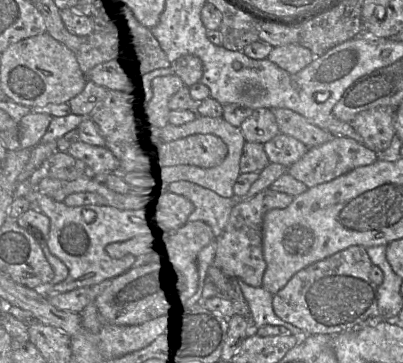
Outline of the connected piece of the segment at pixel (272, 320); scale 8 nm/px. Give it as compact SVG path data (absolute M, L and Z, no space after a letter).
M235 277L241 288L242 294L248 302L250 308L250 322L255 327L262 327L264 325L284 326L291 335L299 338L307 335L303 330L294 326L291 323L283 321L279 318L273 310L273 294L261 287L252 287L246 284L243 280Z

